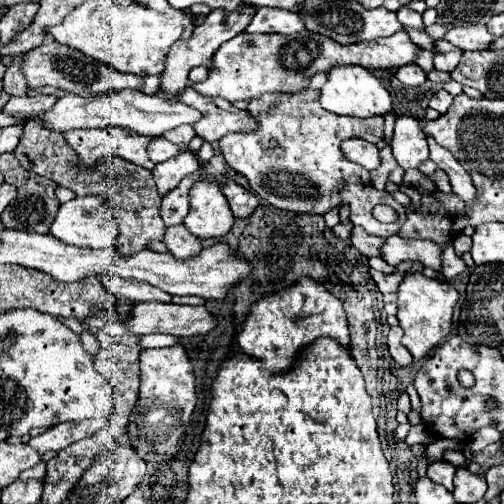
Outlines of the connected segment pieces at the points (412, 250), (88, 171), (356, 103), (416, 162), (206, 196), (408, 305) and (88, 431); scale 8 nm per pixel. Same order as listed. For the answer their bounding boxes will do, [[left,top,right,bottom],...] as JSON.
[[381,236,443,276],[15,120,165,254],[321,64,391,116],[391,116,427,168],[183,182,235,238],[397,274,459,362],[29,420,107,454]]

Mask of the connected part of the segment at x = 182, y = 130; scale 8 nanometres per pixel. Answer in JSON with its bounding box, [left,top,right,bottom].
[163,124,195,148]

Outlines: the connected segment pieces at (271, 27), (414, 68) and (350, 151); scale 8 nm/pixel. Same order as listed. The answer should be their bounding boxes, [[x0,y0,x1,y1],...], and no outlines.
[[247,8,305,34],[395,64,427,86],[341,138,381,170]]

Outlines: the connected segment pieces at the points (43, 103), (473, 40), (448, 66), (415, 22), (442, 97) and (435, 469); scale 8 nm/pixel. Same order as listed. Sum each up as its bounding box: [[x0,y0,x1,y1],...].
[[5,94,57,118],[445,24,495,50],[435,52,461,72],[397,6,425,30],[429,90,453,114],[427,460,455,492]]

